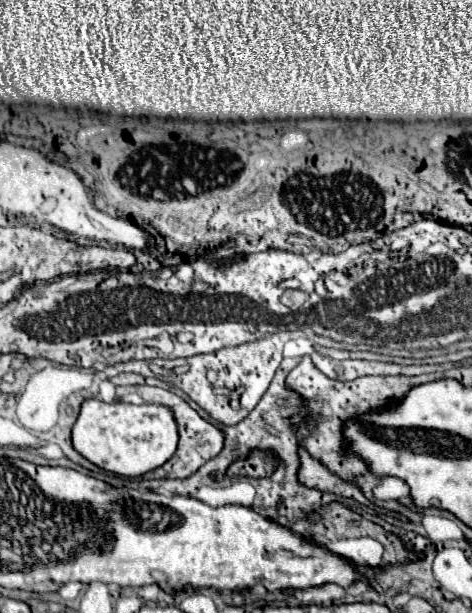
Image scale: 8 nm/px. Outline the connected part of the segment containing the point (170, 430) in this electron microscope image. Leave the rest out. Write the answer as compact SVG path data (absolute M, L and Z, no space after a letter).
M89 398L81 404L79 418L73 426L73 448L95 466L117 476L139 478L163 466L177 450L179 430L171 408L163 404L125 404L101 402Z

